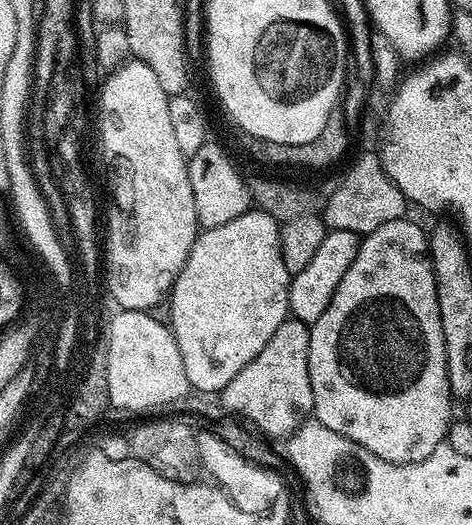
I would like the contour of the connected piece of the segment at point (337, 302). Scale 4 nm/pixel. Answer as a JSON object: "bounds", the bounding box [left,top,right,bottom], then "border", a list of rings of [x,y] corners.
{"bounds":[308,217,452,466],"border":[[[409,217],[391,220],[359,241],[356,260],[352,260],[352,268],[344,272],[344,280],[340,280],[340,288],[336,288],[336,296],[332,296],[332,304],[328,304],[328,308],[324,308],[324,316],[320,316],[320,320],[316,320],[310,326],[310,347],[308,348],[308,376],[312,384],[314,401],[313,417],[320,424],[324,424],[324,428],[332,428],[332,432],[340,432],[340,436],[352,439],[380,460],[397,466],[419,462],[432,456],[432,452],[436,452],[436,448],[446,442],[446,431],[449,430],[452,421],[452,415],[450,415],[452,395],[448,384],[446,345],[440,324],[440,304],[436,296],[434,265],[430,262],[428,234],[425,229],[422,231],[416,223],[410,221]]]}

